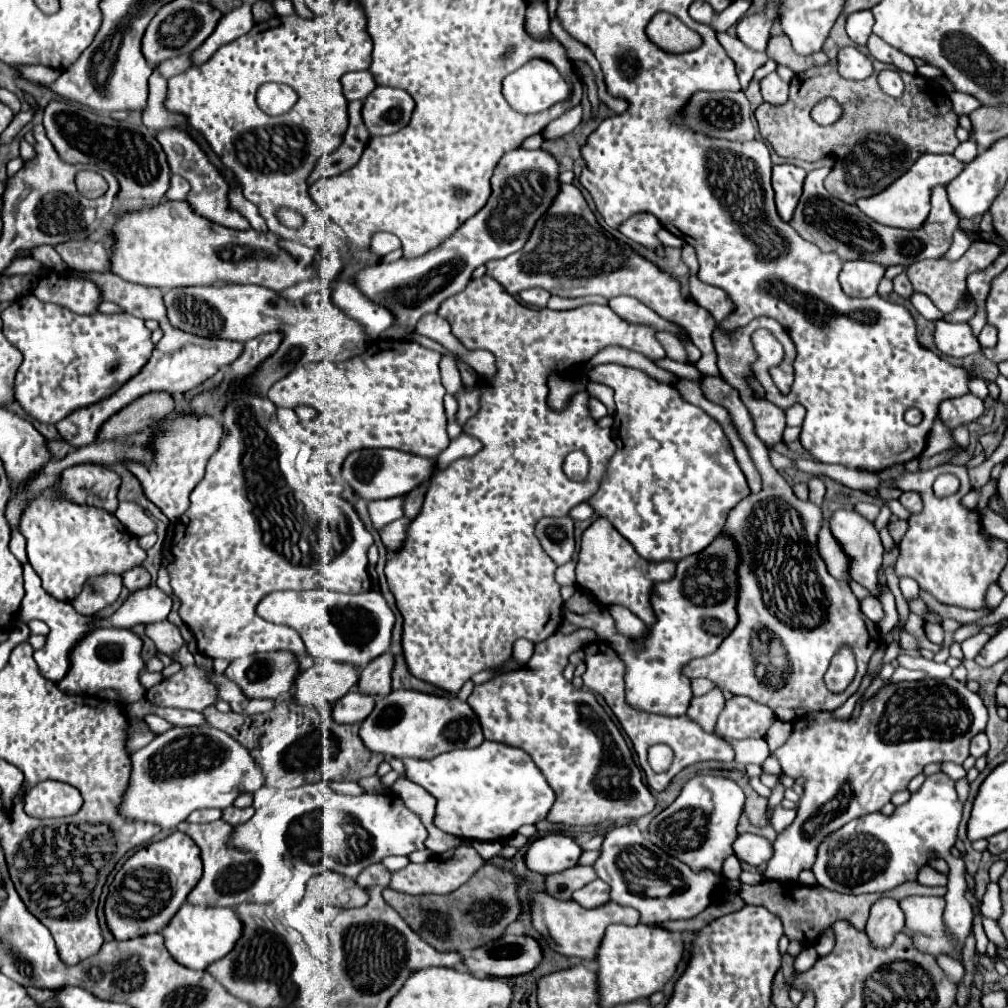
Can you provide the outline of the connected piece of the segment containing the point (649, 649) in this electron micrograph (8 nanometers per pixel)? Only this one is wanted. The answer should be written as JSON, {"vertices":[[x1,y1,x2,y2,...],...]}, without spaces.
{"vertices":[[719,534,719,538,715,538,707,550,703,550,703,554,691,554,679,560,675,578,653,588,651,606,657,622,645,640,629,640,617,634,613,618,605,606,595,606,583,616,569,612,567,608,561,614,565,616,565,622,573,626,593,628,599,634,599,640,607,640,609,646,617,650,627,666,625,692,631,706,651,714,683,716,691,700,689,678,681,674,685,660,713,654,739,622,739,564,739,544,731,534]]}

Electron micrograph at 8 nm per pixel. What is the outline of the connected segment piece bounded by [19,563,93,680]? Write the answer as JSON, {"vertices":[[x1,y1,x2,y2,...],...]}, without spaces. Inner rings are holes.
{"vertices":[[29,563,22,564,22,566,23,578,25,578,25,592,27,594,25,594,25,598,21,602,19,616,21,616,21,621,43,620,51,628,45,646,41,650,35,650,35,662,39,666,41,676,45,676,47,680,61,680,67,674,67,666,69,666,67,654,69,654,71,646,75,646,75,642,89,632,87,624,93,618,81,618,81,614,75,612,71,602,55,600,55,598,43,590,41,579,32,566]]}

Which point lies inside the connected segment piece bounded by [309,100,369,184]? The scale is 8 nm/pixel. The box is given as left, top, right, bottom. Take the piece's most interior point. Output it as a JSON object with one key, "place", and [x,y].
{"place":[347,155]}

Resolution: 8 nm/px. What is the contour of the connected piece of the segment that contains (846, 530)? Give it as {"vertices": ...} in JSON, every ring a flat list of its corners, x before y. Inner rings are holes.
{"vertices":[[837,510,831,520,829,520,829,526,831,526,831,532,835,534,835,538,839,540,841,546,847,548,847,556,851,558,851,570,849,570,849,576,863,584,873,596,879,594,879,582,877,582,877,570,881,566,881,560,883,560,883,544,881,544,881,538,879,538,879,532,875,528,875,524,871,520,867,520,865,516,861,516,857,510]]}

